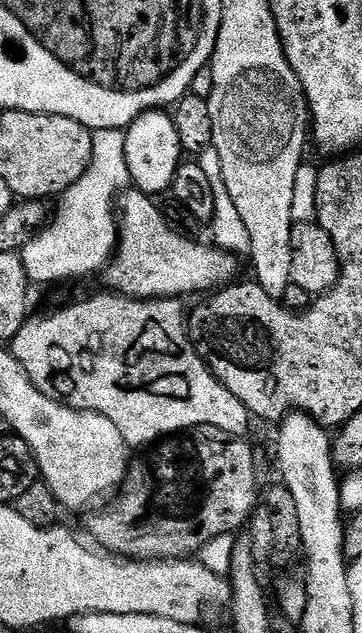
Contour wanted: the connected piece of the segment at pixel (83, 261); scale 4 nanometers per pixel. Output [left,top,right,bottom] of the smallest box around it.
[31,130,133,282]

